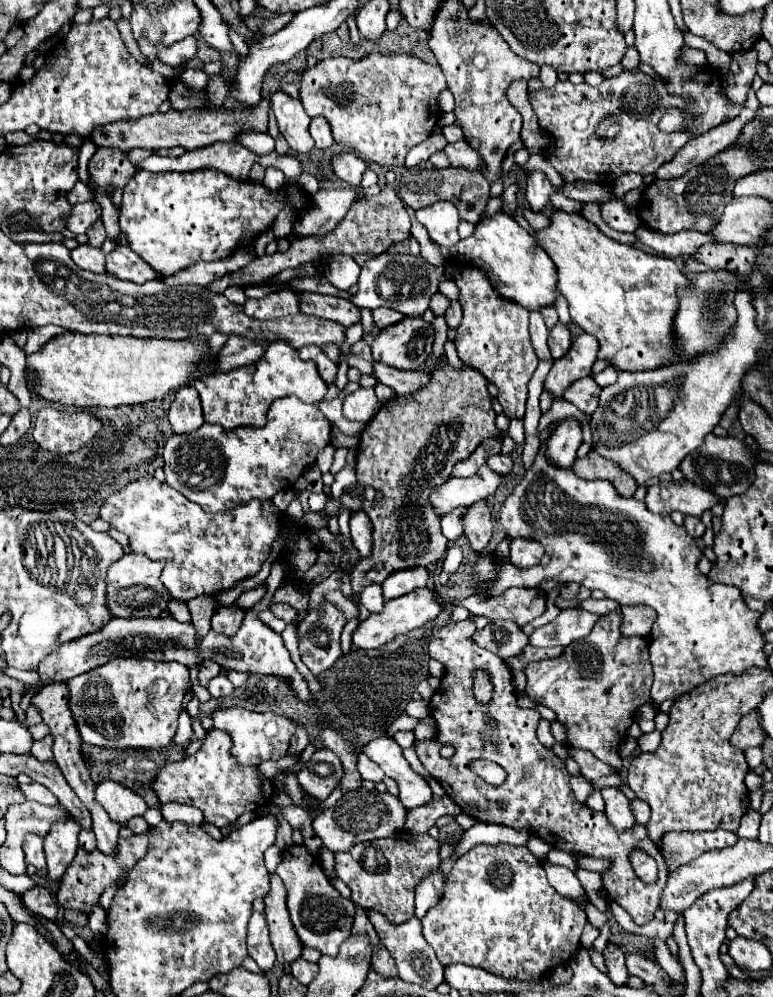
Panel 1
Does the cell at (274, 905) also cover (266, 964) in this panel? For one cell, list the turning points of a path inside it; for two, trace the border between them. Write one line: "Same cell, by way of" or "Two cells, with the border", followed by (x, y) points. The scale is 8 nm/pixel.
Two cells, with the border (264, 912), (268, 924), (268, 929), (270, 932), (270, 941), (273, 945), (273, 950), (275, 950), (276, 952), (276, 964)

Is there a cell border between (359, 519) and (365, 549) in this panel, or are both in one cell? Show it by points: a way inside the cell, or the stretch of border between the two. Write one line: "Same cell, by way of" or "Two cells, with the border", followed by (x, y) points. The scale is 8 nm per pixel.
Same cell, by way of (363, 536)

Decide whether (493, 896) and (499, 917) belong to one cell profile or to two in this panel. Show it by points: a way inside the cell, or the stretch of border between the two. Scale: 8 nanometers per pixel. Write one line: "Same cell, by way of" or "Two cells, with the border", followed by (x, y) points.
Same cell, by way of (499, 907)

